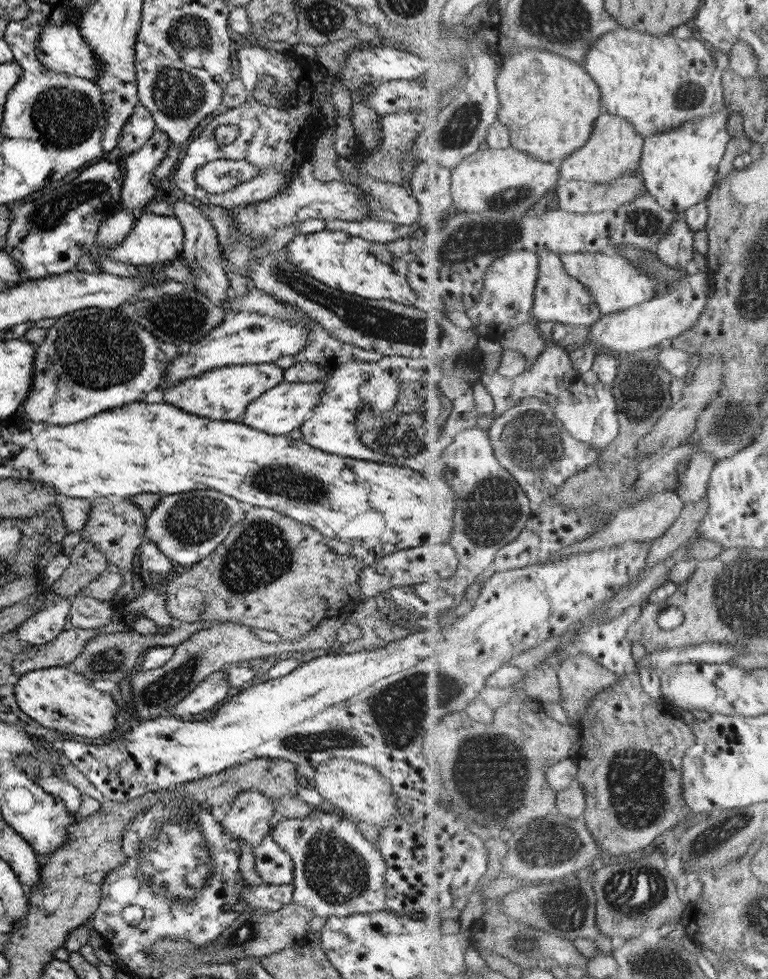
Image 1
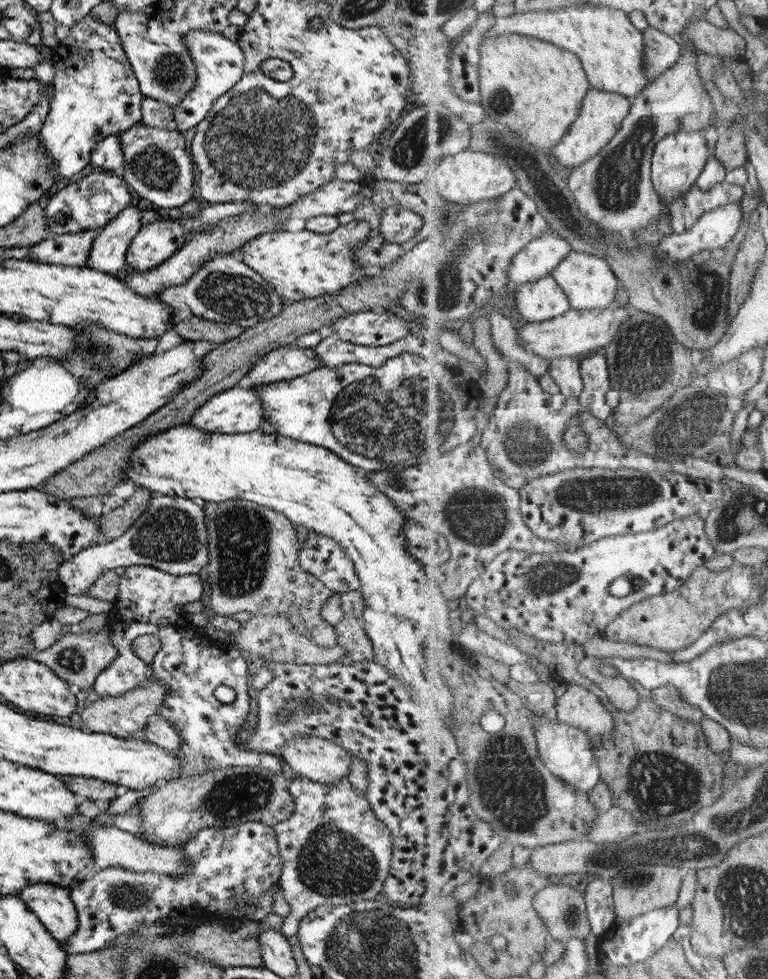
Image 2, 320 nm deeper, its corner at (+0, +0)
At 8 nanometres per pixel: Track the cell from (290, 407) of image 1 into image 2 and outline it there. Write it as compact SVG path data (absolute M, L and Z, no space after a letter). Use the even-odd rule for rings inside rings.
M243 382L210 396L188 418L188 424L191 426L205 432L216 432L217 434L253 432L259 430L258 426L261 421L264 421L264 418L262 418L260 400L252 391L251 386L247 386Z

